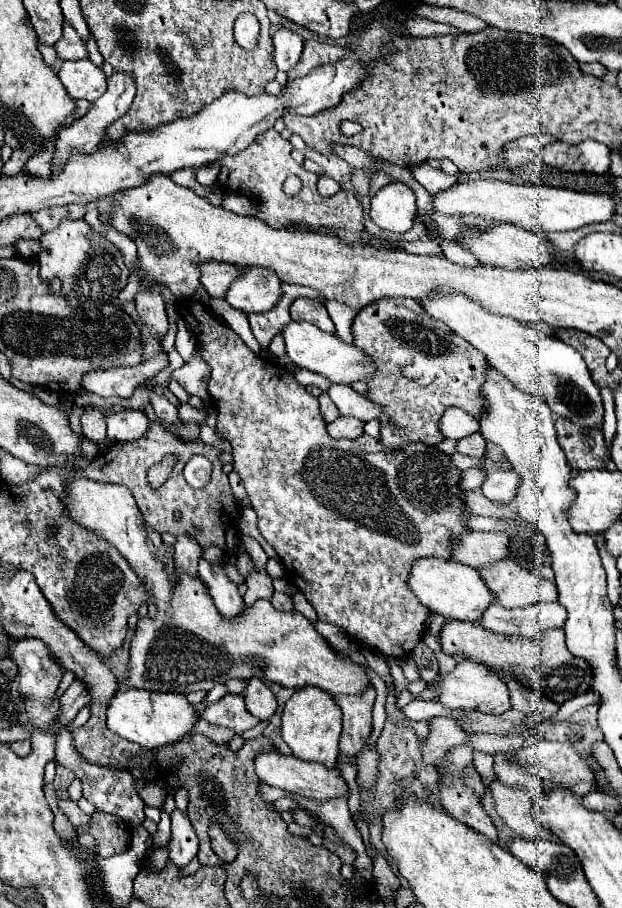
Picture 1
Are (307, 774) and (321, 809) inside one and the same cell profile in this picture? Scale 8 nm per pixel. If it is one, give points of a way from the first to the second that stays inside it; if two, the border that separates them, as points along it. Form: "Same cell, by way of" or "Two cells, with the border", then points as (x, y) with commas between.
Two cells, with the border (293, 794), (299, 794), (300, 796), (306, 798), (313, 798), (314, 800), (319, 800), (320, 802), (325, 802), (337, 798), (338, 796), (348, 794)

